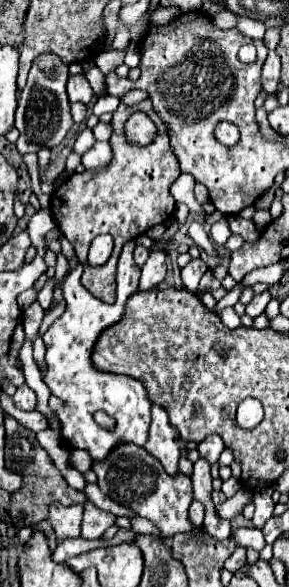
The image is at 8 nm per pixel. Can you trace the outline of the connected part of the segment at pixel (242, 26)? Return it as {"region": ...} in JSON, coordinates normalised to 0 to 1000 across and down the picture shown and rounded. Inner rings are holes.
{"region":[[[820,27],[827,34],[820,34],[820,51],[841,58],[841,61],[855,61],[855,65],[910,65],[910,58],[917,58],[917,41],[910,37],[896,37],[896,34],[875,34],[875,31],[855,31],[855,27]]]}

